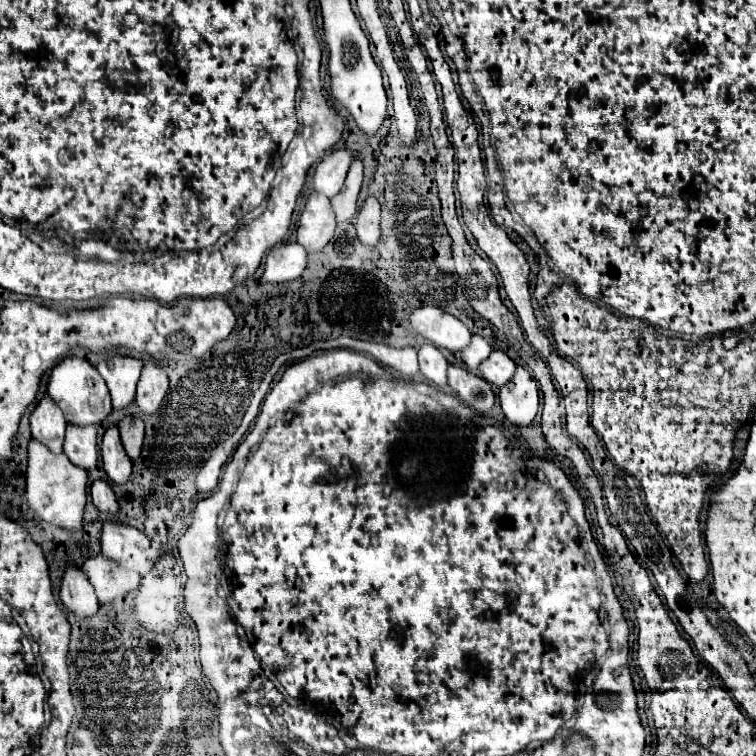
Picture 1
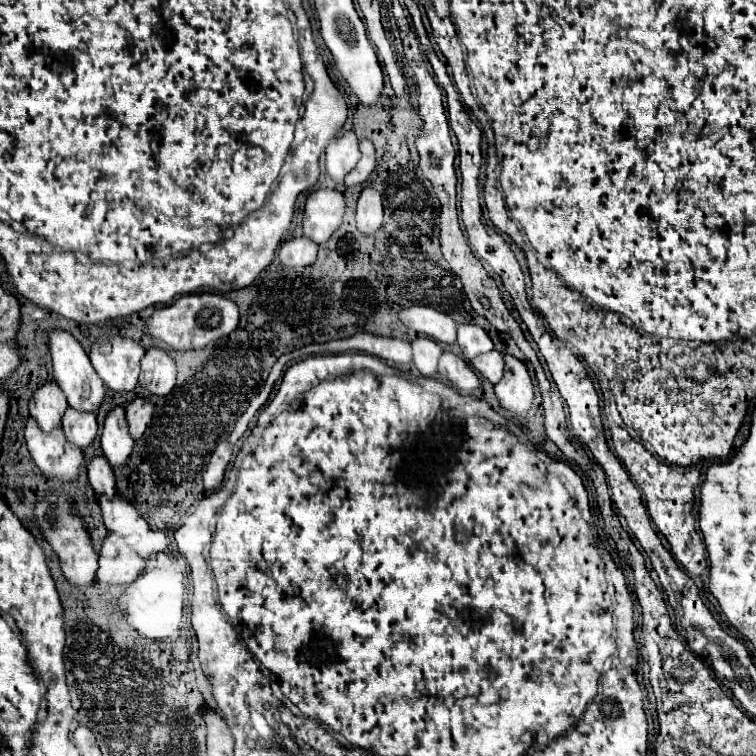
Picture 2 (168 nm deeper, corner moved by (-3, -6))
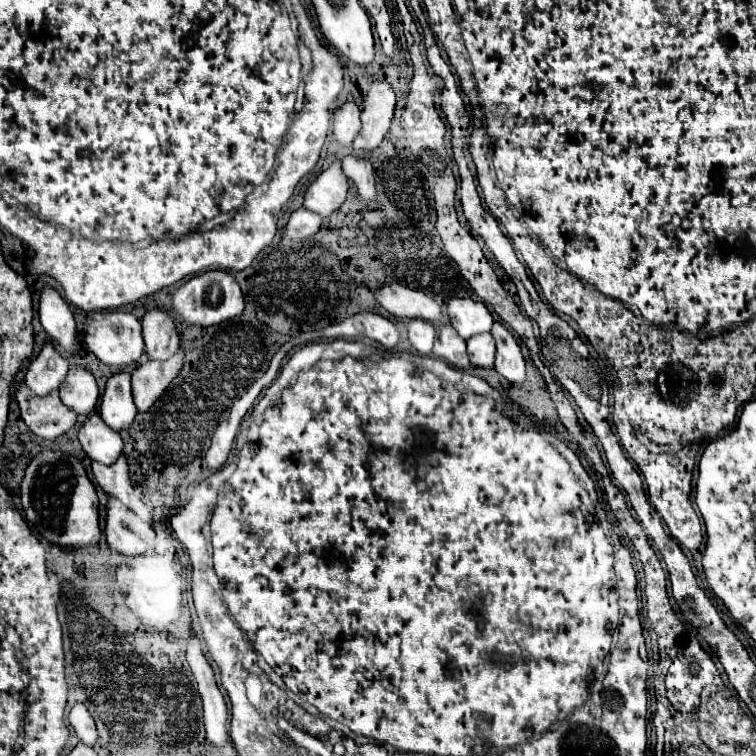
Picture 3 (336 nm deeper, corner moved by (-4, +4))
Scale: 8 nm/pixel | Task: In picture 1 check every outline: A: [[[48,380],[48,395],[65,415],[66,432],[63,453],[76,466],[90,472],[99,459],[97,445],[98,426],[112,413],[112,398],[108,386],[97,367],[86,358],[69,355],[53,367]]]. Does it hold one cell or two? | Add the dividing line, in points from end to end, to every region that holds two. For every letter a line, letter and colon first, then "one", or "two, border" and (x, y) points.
A: two, border (68, 423), (91, 424), (97, 427)

